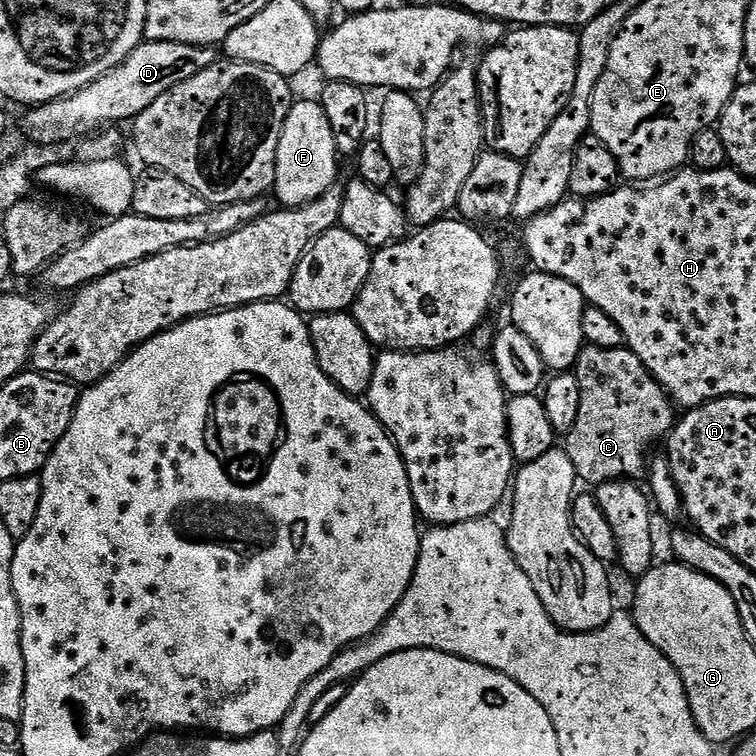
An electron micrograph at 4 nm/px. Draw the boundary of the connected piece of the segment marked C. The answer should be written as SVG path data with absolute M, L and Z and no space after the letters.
M585 346L580 351L580 357L576 359L574 375L578 378L578 390L582 394L582 399L578 402L578 418L574 421L574 426L571 430L567 432L565 440L568 441L566 441L565 444L563 441L562 448L563 451L567 452L570 462L574 462L574 470L576 471L577 477L579 477L583 483L585 480L589 486L605 484L611 480L639 481L641 477L647 473L650 467L650 455L648 456L648 451L651 450L652 444L658 443L659 440L661 443L661 441L667 437L668 433L672 431L672 427L677 422L678 412L674 407L672 397L665 392L663 386L661 386L661 384L659 384L659 382L650 374L650 370L646 370L646 366L642 366L642 358L638 358L638 354L634 354L626 346L618 348L594 348L591 346Z

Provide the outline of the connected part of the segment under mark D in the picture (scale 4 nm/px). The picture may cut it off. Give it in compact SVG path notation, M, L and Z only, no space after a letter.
M142 42L114 70L99 76L94 82L82 86L77 92L29 107L24 116L24 128L40 146L55 140L72 140L75 136L87 137L105 126L116 126L119 120L135 120L154 98L162 98L166 90L182 83L194 74L202 74L206 66L217 63L218 52L212 46L190 46L178 42Z

